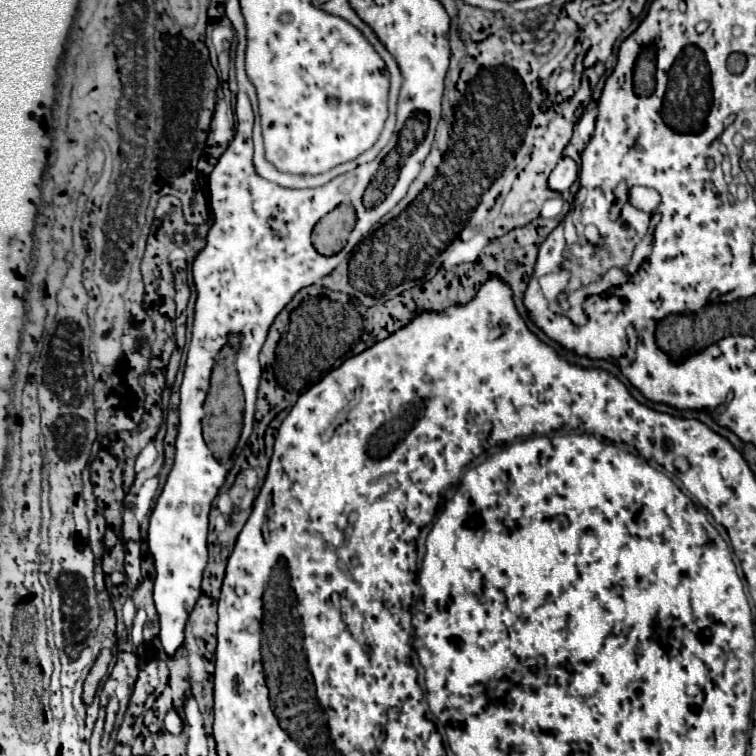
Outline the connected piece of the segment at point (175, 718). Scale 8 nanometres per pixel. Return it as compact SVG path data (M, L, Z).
M172 710L172 712L166 714L164 724L166 724L166 730L168 730L170 734L180 734L180 730L182 730L182 720L180 720L180 716L176 714L176 710Z

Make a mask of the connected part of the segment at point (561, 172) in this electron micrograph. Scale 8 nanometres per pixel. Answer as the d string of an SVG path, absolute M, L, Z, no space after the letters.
M562 158L548 180L576 180L576 178L578 178L576 162L572 158Z

